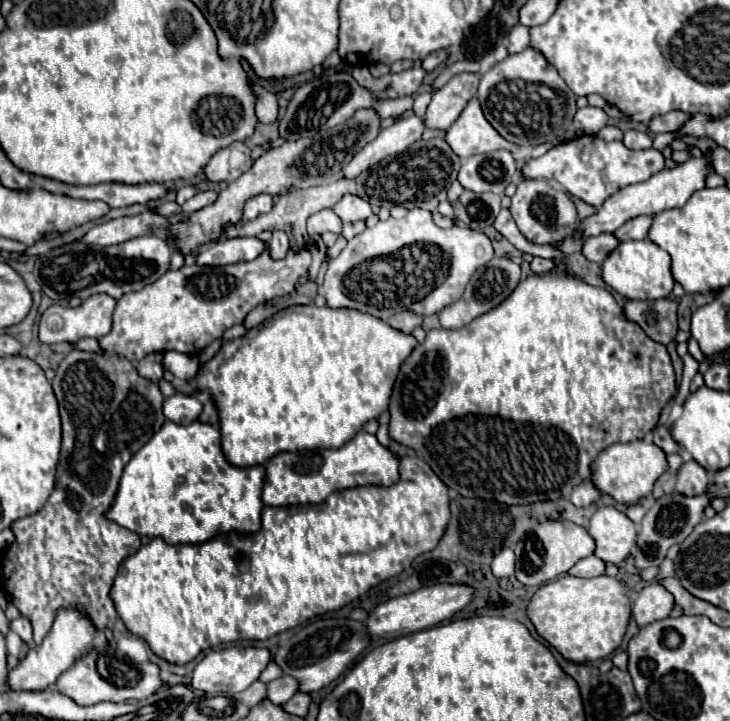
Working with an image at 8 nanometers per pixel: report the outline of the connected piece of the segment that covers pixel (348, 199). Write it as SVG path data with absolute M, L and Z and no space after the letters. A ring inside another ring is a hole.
M346 195L338 205L334 205L334 213L344 221L344 223L354 223L354 221L366 221L372 215L370 203L356 197L356 195Z

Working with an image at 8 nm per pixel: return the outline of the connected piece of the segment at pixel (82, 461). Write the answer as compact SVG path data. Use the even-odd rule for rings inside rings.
M72 351L70 357L72 359L64 359L58 365L56 377L52 381L62 417L62 451L56 473L56 487L38 513L14 521L12 531L16 541L12 547L8 547L2 561L4 591L8 599L20 609L20 613L32 621L36 645L42 645L42 639L50 633L50 625L54 623L58 609L82 609L94 621L94 629L98 631L114 627L118 617L110 599L110 587L120 563L130 553L136 553L142 543L138 533L130 533L120 525L114 525L114 521L106 519L106 513L110 511L110 505L116 497L118 481L126 463L166 421L162 415L164 395L156 383L140 377L130 361L112 353L96 355L92 359L88 353Z

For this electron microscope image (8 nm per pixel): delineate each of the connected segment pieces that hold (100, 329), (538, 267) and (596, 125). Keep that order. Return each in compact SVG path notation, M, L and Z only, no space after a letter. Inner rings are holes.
M92 295L86 301L82 301L80 307L60 307L52 305L42 313L40 319L40 341L44 343L60 343L60 341L70 341L76 343L84 337L104 337L112 329L112 311L114 311L116 301L108 295Z
M532 257L532 261L530 261L530 269L532 269L534 273L548 273L552 267L554 267L554 261L552 261L552 259Z
M588 105L588 107L576 111L574 123L576 123L576 127L578 127L582 133L596 135L596 133L608 123L608 115L606 115L600 107L590 107L590 105Z

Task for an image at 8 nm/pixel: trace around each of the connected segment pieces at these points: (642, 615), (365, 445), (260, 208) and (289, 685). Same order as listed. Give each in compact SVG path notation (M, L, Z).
M650 583L640 591L632 605L632 617L636 619L638 627L654 623L658 619L666 619L674 609L674 597L666 591L660 583Z
M358 431L352 441L338 449L312 449L312 451L294 451L294 453L278 453L266 463L266 481L262 489L262 501L264 505L272 507L286 507L286 505L298 505L298 503L322 503L330 493L348 489L348 487L364 487L364 485L382 485L390 487L392 483L398 481L400 459L380 441L376 435Z
M262 193L262 195L256 195L256 197L252 197L250 201L246 201L246 207L244 207L244 221L252 221L252 219L256 219L258 215L262 215L262 213L268 213L272 209L272 195L266 195L266 193Z
M282 675L268 683L268 699L276 705L284 705L298 691L298 679L290 675Z

